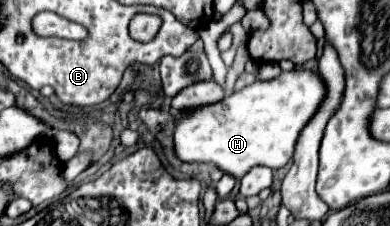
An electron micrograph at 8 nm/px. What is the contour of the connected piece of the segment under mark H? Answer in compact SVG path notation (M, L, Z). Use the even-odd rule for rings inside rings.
M311 69L283 71L277 79L255 81L253 85L225 95L223 101L195 109L179 119L175 129L175 153L185 163L213 163L221 171L241 179L251 167L285 167L295 153L297 139L315 117L327 97L327 85Z

